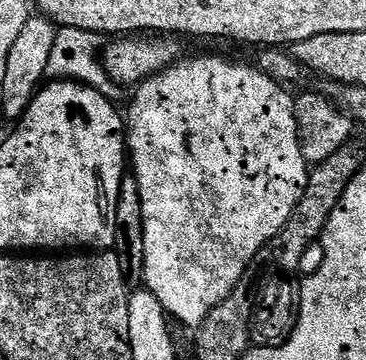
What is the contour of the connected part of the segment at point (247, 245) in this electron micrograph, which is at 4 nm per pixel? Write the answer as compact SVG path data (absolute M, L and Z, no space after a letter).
M188 59L149 76L136 88L133 104L127 111L127 151L131 156L131 167L137 176L139 197L143 201L143 253L145 254L144 286L163 305L165 314L177 319L185 327L196 329L202 321L222 303L246 278L245 270L260 256L261 251L277 236L279 229L287 225L295 205L305 192L309 180L310 164L305 162L299 137L297 136L297 118L295 117L295 99L288 95L286 88L274 79L263 74L256 66L245 63L232 63L229 59Z

